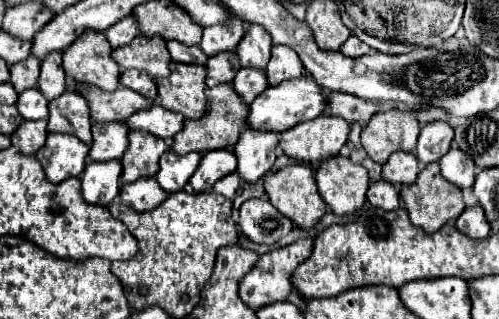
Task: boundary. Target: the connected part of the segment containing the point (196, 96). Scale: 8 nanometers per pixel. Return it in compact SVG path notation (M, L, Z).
M170 62L170 70L170 78L156 78L156 102L184 118L200 118L206 108L206 68L200 64Z

